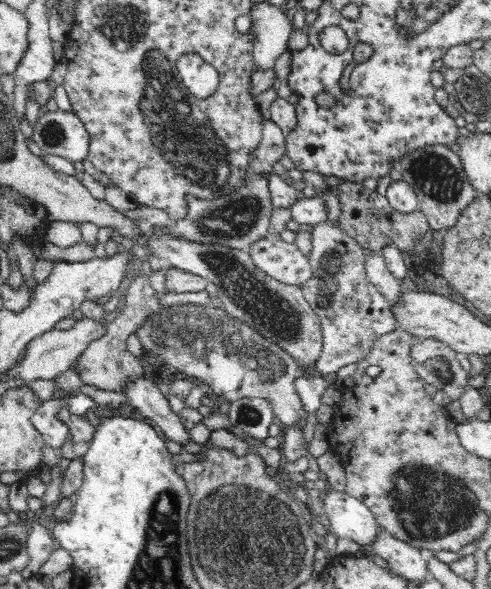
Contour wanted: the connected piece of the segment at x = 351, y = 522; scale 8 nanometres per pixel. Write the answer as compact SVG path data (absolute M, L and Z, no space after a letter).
M332 490L321 500L331 521L331 528L338 536L355 541L361 548L365 545L373 546L382 527L366 505L345 491Z

